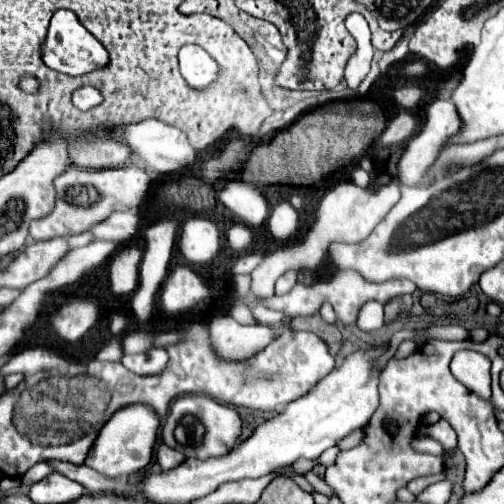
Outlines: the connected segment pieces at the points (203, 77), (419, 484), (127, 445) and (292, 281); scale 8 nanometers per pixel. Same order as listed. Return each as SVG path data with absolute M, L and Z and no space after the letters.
M183 46L179 50L179 66L181 76L193 88L203 88L217 76L215 60L211 60L211 56L207 56L207 52L203 52L199 46Z
M429 476L429 478L419 478L419 480L413 480L413 484L409 486L409 490L413 494L421 494L429 484L433 482L439 482L439 480L445 480L445 476Z
M129 404L125 408L119 408L111 416L111 420L101 428L85 464L111 478L119 478L119 476L129 478L131 474L143 470L151 462L159 426L161 426L161 418L149 404Z
M285 272L285 274L277 280L277 284L275 284L275 294L277 294L277 296L287 294L295 284L297 284L297 272Z

